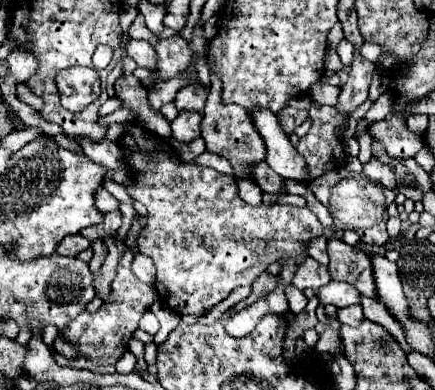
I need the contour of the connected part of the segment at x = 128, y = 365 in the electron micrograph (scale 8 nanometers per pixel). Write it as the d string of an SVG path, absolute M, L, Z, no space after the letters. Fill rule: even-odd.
M127 350L126 353L122 355L122 358L120 358L116 363L116 373L128 374L133 372L136 362L136 357Z

